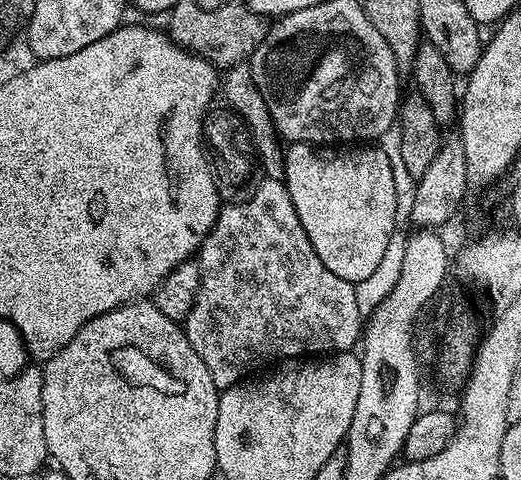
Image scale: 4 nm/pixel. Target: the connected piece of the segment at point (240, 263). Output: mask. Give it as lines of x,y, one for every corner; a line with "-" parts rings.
262,180
253,193
245,201
225,203
220,206
217,221
208,230
199,250
199,267
217,267
217,273
229,275
229,263
235,265
233,271
241,271
241,277
259,277
265,281
273,293
281,295
285,301
293,299
289,307
301,307
303,311
313,311
311,319
315,319
315,347
307,347
310,355
332,355
334,353
348,353
362,340
363,318
357,302
357,287
354,282
335,275
319,259
313,249
311,239
303,227
303,223
293,204
291,195
285,190
284,181

